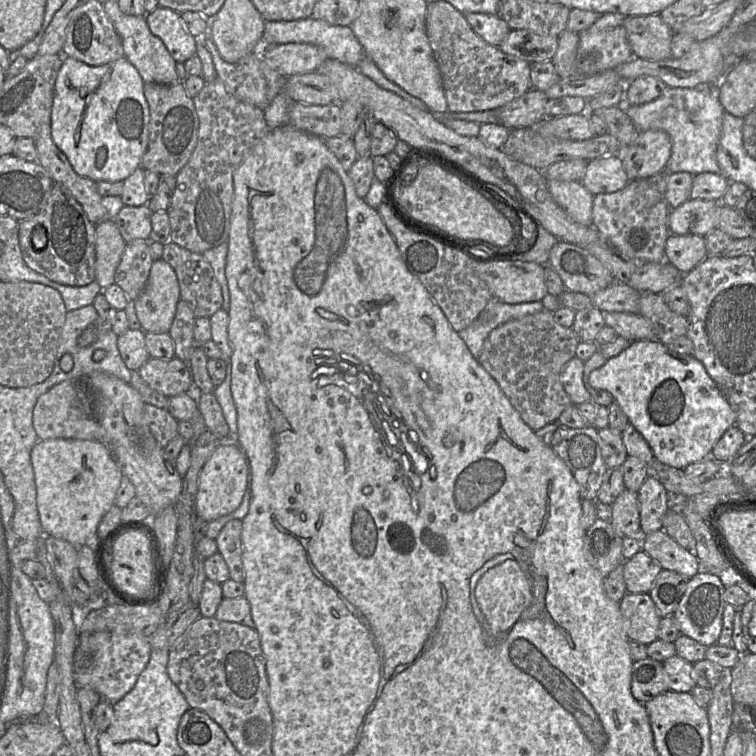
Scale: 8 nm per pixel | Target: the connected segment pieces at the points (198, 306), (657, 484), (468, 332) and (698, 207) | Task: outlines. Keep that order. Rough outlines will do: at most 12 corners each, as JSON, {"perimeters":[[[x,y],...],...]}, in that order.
{"perimeters":[[[174,242],[162,260],[175,271],[194,316],[222,308],[221,286],[201,253]],[[649,475],[637,493],[642,535],[662,529],[668,491]],[[491,297],[458,333],[478,359],[484,340],[507,321],[535,314],[542,300],[505,303]],[[688,199],[669,212],[674,235],[705,237],[720,201]]]}

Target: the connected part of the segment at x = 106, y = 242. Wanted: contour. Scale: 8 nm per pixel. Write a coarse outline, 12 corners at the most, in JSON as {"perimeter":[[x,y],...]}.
{"perimeter":[[114,220],[96,225],[95,280],[115,283],[127,244]]}

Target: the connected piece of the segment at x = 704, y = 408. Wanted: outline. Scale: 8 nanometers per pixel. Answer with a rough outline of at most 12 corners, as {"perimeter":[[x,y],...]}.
{"perimeter":[[631,341],[589,375],[663,464],[711,456],[736,415],[704,365]]}

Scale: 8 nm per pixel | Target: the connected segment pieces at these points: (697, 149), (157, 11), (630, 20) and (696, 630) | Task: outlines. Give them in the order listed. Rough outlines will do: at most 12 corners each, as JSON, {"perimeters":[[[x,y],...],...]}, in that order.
{"perimeters":[[[668,87],[624,110],[663,130],[669,173],[721,174],[725,109],[712,87]],[[158,6],[145,17],[176,62],[196,55],[200,40],[179,13]],[[658,14],[626,16],[634,57],[667,60],[673,30]],[[701,570],[673,612],[682,635],[717,642],[728,571]]]}

